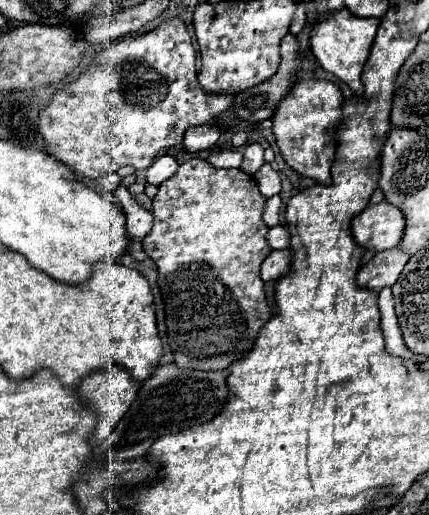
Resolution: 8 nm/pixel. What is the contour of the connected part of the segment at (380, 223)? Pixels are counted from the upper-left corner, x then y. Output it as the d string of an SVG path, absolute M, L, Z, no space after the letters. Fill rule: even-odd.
M380 202L354 216L350 228L356 244L360 244L364 250L382 252L400 242L404 232L404 216L396 206Z

